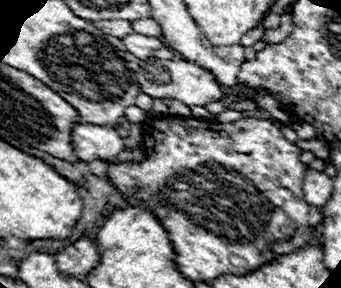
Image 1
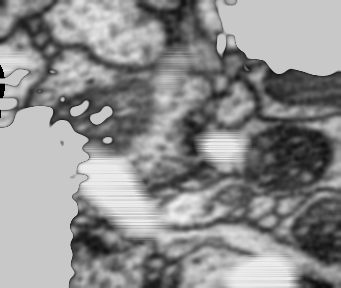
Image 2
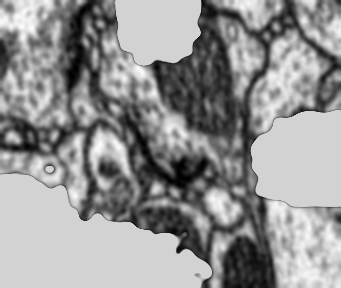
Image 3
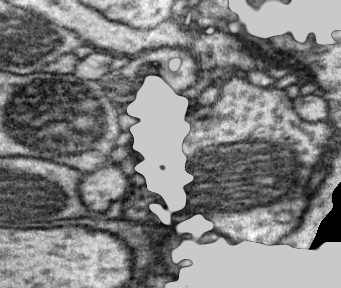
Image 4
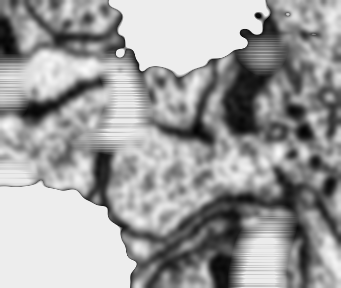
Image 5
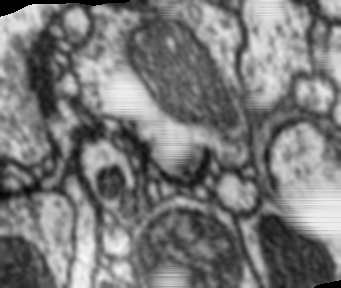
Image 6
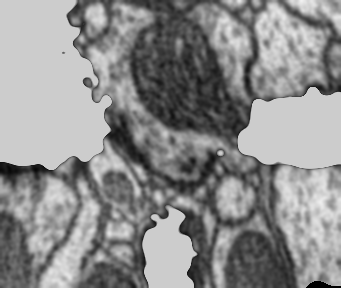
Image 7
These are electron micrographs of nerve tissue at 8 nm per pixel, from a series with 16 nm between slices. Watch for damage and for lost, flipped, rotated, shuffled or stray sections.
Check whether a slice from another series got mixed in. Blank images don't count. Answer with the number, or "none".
5

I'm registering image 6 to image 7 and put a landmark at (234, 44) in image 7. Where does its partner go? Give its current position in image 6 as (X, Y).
(223, 35)

